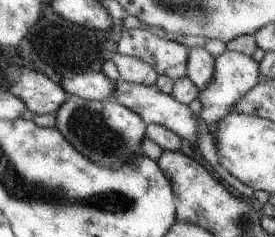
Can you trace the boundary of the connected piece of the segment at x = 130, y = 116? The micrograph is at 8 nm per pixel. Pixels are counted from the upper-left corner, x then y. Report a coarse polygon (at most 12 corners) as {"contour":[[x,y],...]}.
{"contour":[[69,95],[55,127],[107,168],[142,154],[147,123],[114,100]]}

